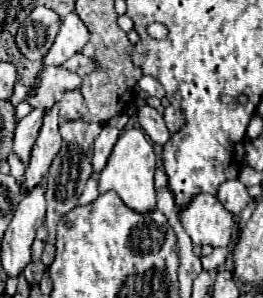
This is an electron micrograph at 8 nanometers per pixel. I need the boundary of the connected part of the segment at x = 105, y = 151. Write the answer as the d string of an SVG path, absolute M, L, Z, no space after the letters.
M119 114L103 126L103 132L99 134L97 144L95 144L95 152L93 152L93 172L101 172L105 168L107 158L119 138L119 132L125 128L127 120L129 120L127 114Z

